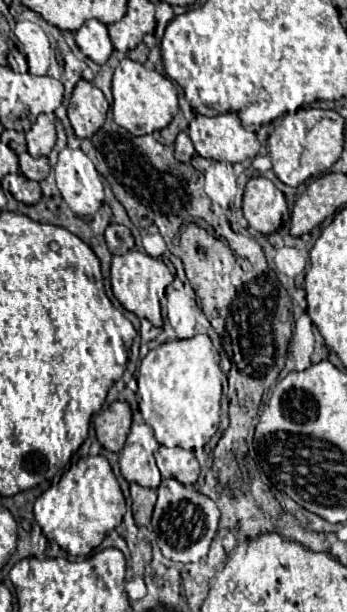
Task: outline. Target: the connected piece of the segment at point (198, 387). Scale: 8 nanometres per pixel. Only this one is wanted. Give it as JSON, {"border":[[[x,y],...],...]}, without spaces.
{"border":[[[198,334],[188,340],[168,340],[160,344],[156,350],[150,350],[140,364],[138,370],[138,392],[136,402],[144,416],[144,422],[154,430],[158,444],[168,448],[184,448],[200,452],[206,442],[214,436],[220,424],[220,398],[222,398],[222,384],[220,384],[220,356],[212,346],[212,340],[206,334]]]}

